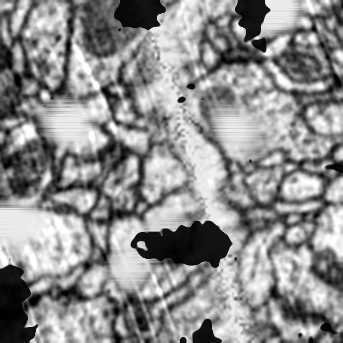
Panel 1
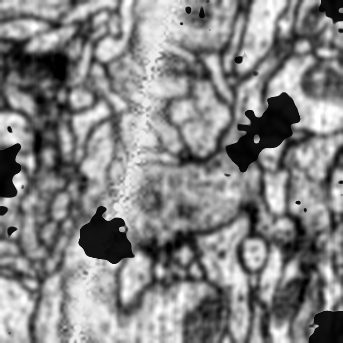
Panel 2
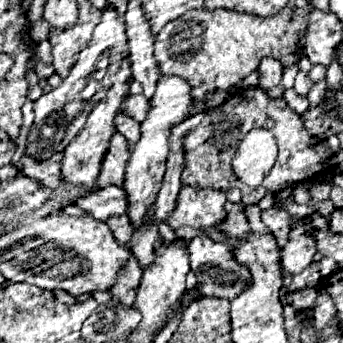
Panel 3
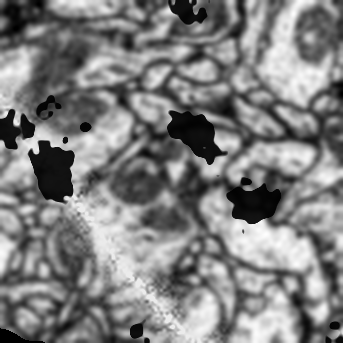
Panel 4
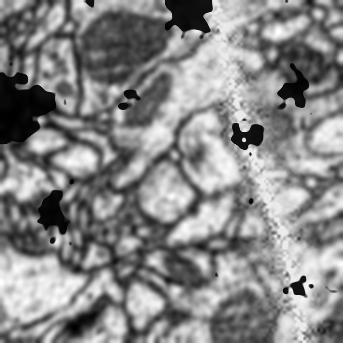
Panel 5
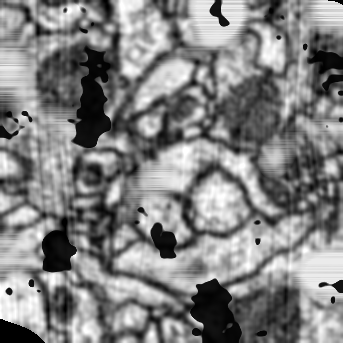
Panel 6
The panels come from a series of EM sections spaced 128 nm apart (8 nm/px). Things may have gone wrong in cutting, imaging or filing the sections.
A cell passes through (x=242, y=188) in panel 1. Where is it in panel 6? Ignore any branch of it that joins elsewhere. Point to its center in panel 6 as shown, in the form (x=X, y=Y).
(x=148, y=124)

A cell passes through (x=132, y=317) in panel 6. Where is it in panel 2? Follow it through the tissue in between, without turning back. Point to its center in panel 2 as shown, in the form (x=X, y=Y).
(x=275, y=187)

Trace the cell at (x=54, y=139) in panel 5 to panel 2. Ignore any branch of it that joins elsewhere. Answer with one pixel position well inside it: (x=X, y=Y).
(x=253, y=252)

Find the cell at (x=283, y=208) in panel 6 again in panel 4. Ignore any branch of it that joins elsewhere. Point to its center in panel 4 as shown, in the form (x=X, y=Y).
(x=289, y=158)

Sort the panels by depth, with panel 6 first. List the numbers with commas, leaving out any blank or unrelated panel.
6, 5, 1, 4, 3, 2

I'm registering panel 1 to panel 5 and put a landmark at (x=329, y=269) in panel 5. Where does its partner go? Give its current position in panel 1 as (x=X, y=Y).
(x=315, y=254)

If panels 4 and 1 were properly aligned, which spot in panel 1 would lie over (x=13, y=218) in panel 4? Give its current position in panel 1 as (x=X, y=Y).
(x=304, y=14)

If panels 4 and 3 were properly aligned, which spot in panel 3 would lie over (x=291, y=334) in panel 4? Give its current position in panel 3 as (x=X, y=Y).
(x=323, y=326)

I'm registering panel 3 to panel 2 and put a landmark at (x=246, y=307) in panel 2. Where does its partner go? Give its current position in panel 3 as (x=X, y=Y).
(x=151, y=42)

